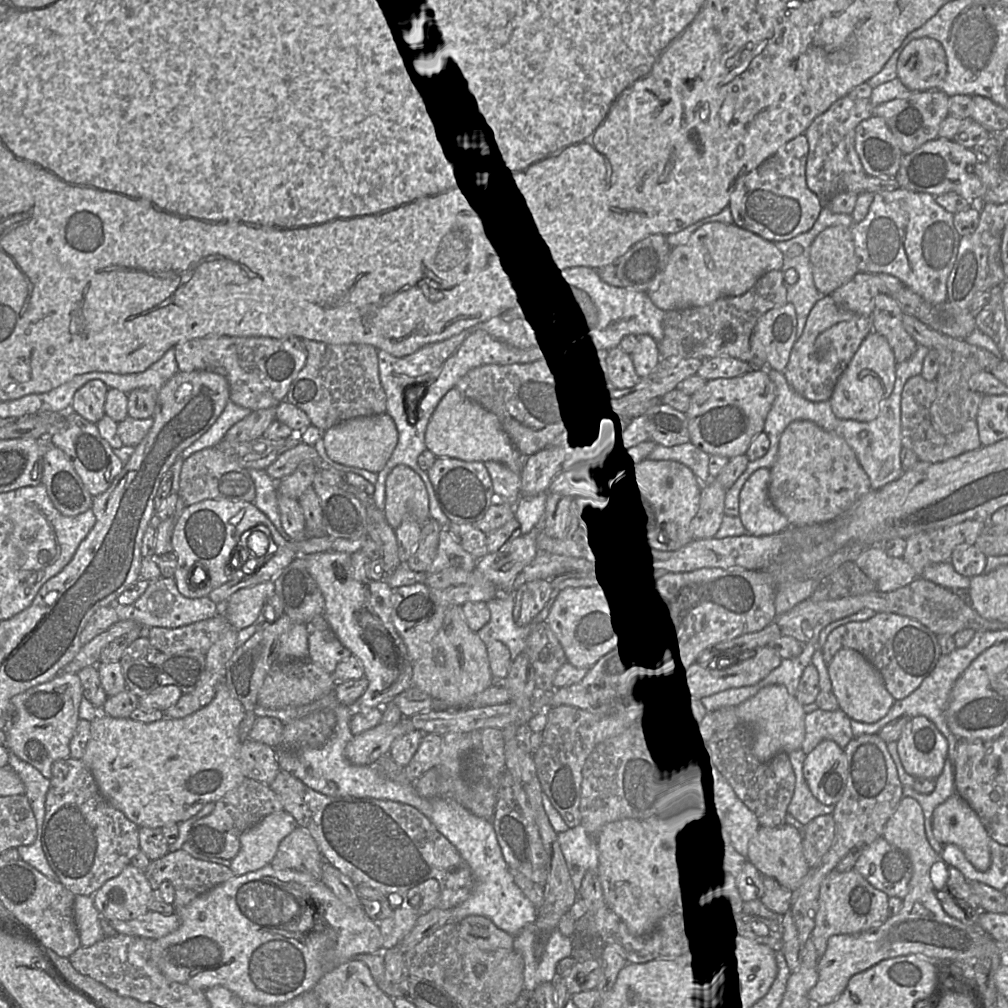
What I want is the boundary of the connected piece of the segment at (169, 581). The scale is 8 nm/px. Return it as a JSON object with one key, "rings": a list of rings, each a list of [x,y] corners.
{"rings":[[[161,577],[149,582],[147,590],[133,604],[115,604],[119,620],[133,620],[143,628],[165,627],[177,628],[214,617],[221,612],[221,605],[206,597],[187,598],[183,596],[173,577]]]}

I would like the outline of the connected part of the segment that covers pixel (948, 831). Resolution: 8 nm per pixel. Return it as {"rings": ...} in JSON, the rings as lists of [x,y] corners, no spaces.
{"rings":[[[953,794],[934,809],[931,827],[937,842],[942,845],[954,844],[958,846],[976,870],[985,872],[989,869],[991,864],[989,843],[992,839],[977,814],[958,794]]]}

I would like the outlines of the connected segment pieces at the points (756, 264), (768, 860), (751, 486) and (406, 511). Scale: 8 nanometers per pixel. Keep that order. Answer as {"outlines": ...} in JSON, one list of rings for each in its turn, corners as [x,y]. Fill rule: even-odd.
{"outlines":[[[[707,223],[694,231],[688,241],[673,247],[659,281],[646,291],[652,303],[663,311],[706,306],[724,297],[740,296],[747,292],[757,280],[772,270],[781,270],[783,254],[773,242],[733,224]]],[[[783,824],[778,827],[759,827],[753,838],[747,862],[752,864],[762,876],[775,879],[782,887],[793,891],[799,887],[810,870],[802,851],[802,832]]],[[[760,468],[747,479],[740,492],[738,517],[751,536],[778,534],[790,527],[787,518],[770,501],[769,481],[770,470]]],[[[400,464],[389,473],[386,479],[383,513],[394,529],[404,519],[413,519],[425,524],[431,518],[425,484],[415,470]]]]}

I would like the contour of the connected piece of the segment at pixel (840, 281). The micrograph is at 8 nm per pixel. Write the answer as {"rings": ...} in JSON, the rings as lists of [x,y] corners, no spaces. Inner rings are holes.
{"rings":[[[837,225],[821,231],[810,247],[815,287],[822,295],[849,282],[858,271],[851,226]]]}

